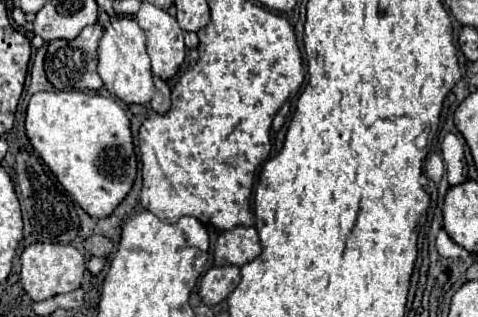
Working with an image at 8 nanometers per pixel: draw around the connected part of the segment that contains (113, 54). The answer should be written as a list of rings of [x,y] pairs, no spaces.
[[[130,16],[112,18],[110,26],[104,28],[104,36],[98,42],[98,74],[114,96],[126,104],[146,104],[154,94],[154,80],[150,58],[146,54],[146,34],[138,22]]]

